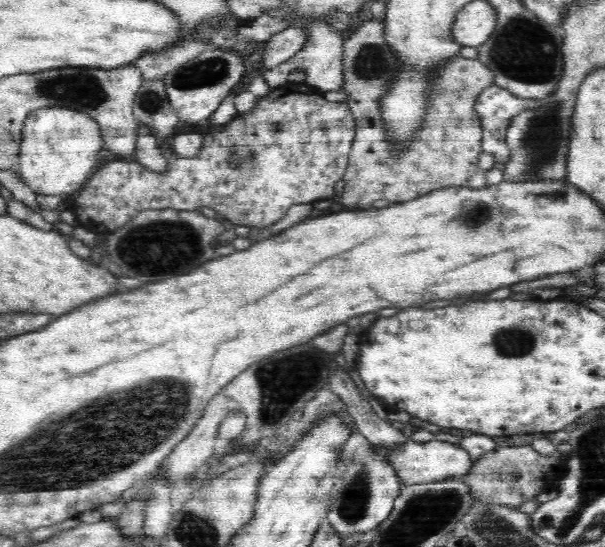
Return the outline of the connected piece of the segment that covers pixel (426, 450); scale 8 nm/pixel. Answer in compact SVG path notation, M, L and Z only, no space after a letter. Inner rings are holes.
M409 438L407 443L397 447L395 451L383 449L380 445L377 445L376 449L387 453L388 462L395 467L402 486L455 480L457 477L467 475L474 465L469 452L460 445L439 440L417 443Z

